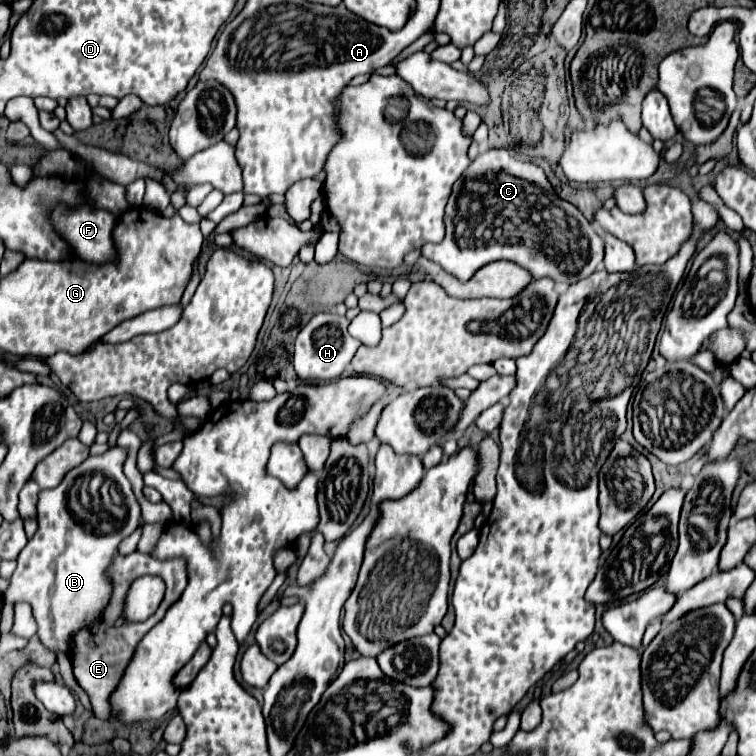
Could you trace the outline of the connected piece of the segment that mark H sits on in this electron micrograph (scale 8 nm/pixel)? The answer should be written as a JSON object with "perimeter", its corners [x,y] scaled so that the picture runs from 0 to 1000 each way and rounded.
{"perimeter":[[[422,414],[417,417],[393,443],[390,448],[390,470],[388,470],[388,485],[398,504],[438,504],[451,499],[451,493],[464,480],[472,459],[478,456],[472,448],[467,448],[459,438],[459,419],[448,419],[440,414]]]}

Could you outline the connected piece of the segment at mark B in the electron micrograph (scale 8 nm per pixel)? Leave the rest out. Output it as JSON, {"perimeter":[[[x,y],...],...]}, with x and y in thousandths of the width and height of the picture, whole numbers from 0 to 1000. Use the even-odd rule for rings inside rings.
{"perimeter":[[[149,591],[131,604],[112,607],[104,618],[94,620],[73,647],[54,649],[52,655],[49,705],[30,724],[22,739],[22,753],[4,790],[12,798],[36,795],[44,803],[44,813],[52,827],[49,840],[54,851],[60,851],[67,861],[81,858],[83,864],[91,864],[91,848],[110,829],[118,829],[120,837],[128,843],[134,843],[136,837],[134,808],[139,806],[139,798],[144,798],[147,790],[147,771],[139,763],[139,755],[147,747],[149,734],[155,731],[155,721],[165,710],[171,710],[187,689],[184,665],[173,649],[173,639],[163,626],[163,610],[165,594]]]}

